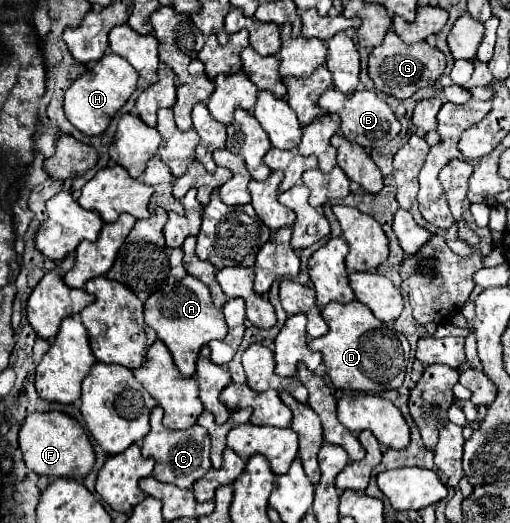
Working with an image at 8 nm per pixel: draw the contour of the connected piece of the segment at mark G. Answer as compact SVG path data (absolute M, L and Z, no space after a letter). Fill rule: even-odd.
M390 28L384 42L372 50L370 62L368 62L368 72L370 72L370 78L376 84L376 90L386 92L386 94L402 100L402 98L412 96L418 88L434 84L436 78L444 72L444 66L446 66L446 60L444 60L444 54L438 48L432 48L426 42L408 46Z

